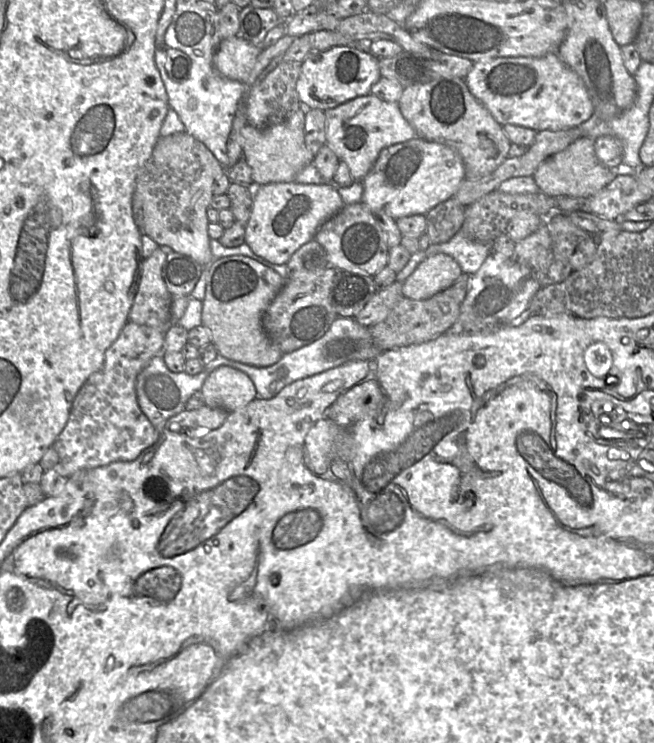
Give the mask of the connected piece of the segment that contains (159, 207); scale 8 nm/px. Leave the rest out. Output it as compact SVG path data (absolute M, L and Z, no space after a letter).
M186 131L160 137L152 154L140 170L132 202L136 199L143 215L142 234L149 236L159 246L169 246L174 252L194 259L203 267L208 267L214 260L208 235L207 210L213 195L213 185L226 169L219 163L211 151L199 140Z

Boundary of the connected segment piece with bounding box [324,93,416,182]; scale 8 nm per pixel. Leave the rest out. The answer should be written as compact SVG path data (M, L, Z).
M371 93L324 112L326 144L339 161L347 164L355 182L362 182L383 149L416 137L414 129L403 117L398 103L383 101Z

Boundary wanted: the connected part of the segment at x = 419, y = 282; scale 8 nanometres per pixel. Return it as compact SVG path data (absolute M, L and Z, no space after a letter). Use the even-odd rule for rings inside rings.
M439 253L426 258L402 283L402 295L414 300L428 299L449 288L461 276L458 263Z

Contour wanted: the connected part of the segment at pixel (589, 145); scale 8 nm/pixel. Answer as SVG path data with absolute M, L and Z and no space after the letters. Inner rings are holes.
M581 137L566 149L543 161L533 178L539 189L552 197L568 196L577 199L588 199L607 186L616 176L616 171L604 166L595 153L595 140Z

